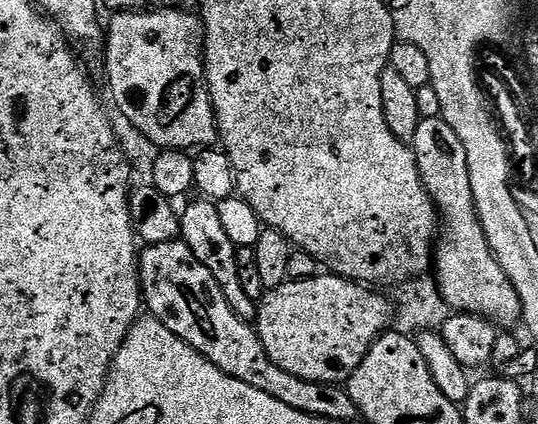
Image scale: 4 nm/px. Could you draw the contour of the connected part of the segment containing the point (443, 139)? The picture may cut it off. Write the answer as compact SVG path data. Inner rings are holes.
M425 117L417 125L416 135L413 136L410 146L417 159L417 167L421 173L426 193L438 210L440 218L440 232L435 248L434 280L442 298L451 310L471 313L474 316L485 317L494 322L499 328L512 329L521 322L522 304L519 293L516 291L507 273L500 267L487 242L486 233L483 231L482 222L478 218L475 207L475 197L472 195L471 180L468 176L467 152L459 135L442 117Z

